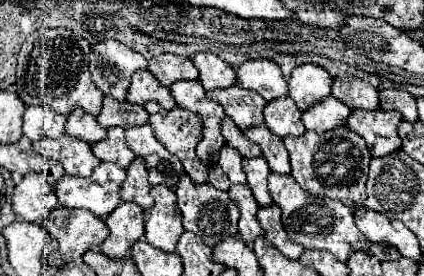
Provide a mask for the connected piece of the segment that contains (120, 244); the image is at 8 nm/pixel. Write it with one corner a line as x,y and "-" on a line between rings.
119,203
119,207
107,215
105,223
111,233
99,247
101,253
105,253
109,259
123,259
133,243
139,241
139,237
145,233
143,209
135,203

